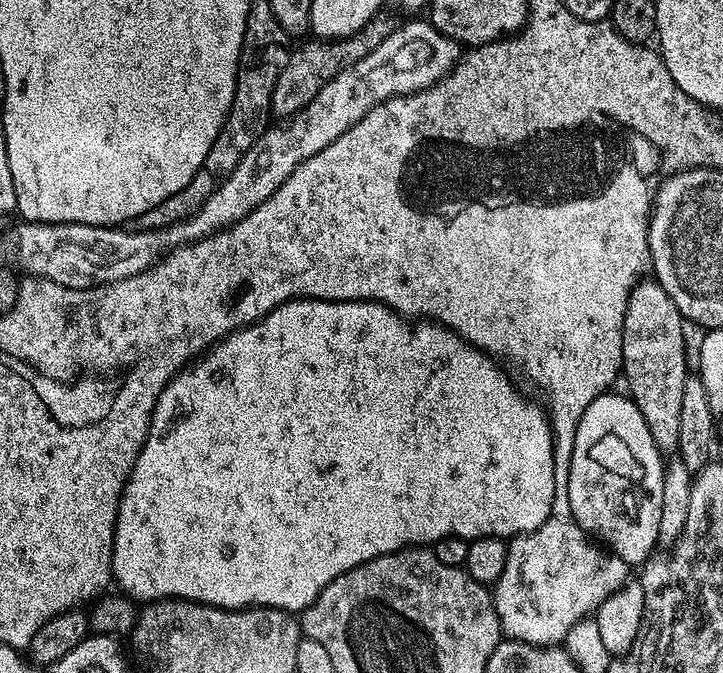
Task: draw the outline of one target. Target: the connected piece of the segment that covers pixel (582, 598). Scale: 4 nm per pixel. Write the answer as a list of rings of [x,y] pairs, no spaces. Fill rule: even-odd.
[[[549,518],[545,524],[538,526],[538,530],[511,537],[507,546],[506,570],[502,570],[502,578],[495,582],[494,599],[500,631],[509,640],[534,644],[539,648],[563,645],[566,634],[570,634],[574,625],[591,617],[607,596],[617,592],[630,579],[627,562],[620,556],[609,555],[603,547],[593,543],[588,533],[583,532],[571,518]]]

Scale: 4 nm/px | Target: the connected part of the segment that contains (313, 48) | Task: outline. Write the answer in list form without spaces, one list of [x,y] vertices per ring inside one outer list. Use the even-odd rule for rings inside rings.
[[[377,14],[362,30],[350,34],[341,40],[325,40],[323,42],[312,42],[316,44],[304,44],[300,49],[293,51],[288,57],[282,74],[278,74],[278,82],[274,82],[274,94],[272,95],[272,116],[276,118],[291,118],[300,112],[342,70],[354,66],[354,62],[362,62],[370,50],[378,50],[382,42],[398,27],[397,21],[392,21],[385,14]]]

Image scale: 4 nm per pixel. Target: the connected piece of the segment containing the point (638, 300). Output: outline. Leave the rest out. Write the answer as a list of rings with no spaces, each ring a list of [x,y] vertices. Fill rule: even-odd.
[[[644,278],[634,285],[628,296],[622,334],[622,376],[628,379],[627,395],[638,406],[642,418],[646,418],[650,434],[664,454],[679,449],[682,386],[690,375],[688,360],[684,357],[684,327],[686,321],[678,306],[674,306],[670,294],[662,290],[658,281]]]

